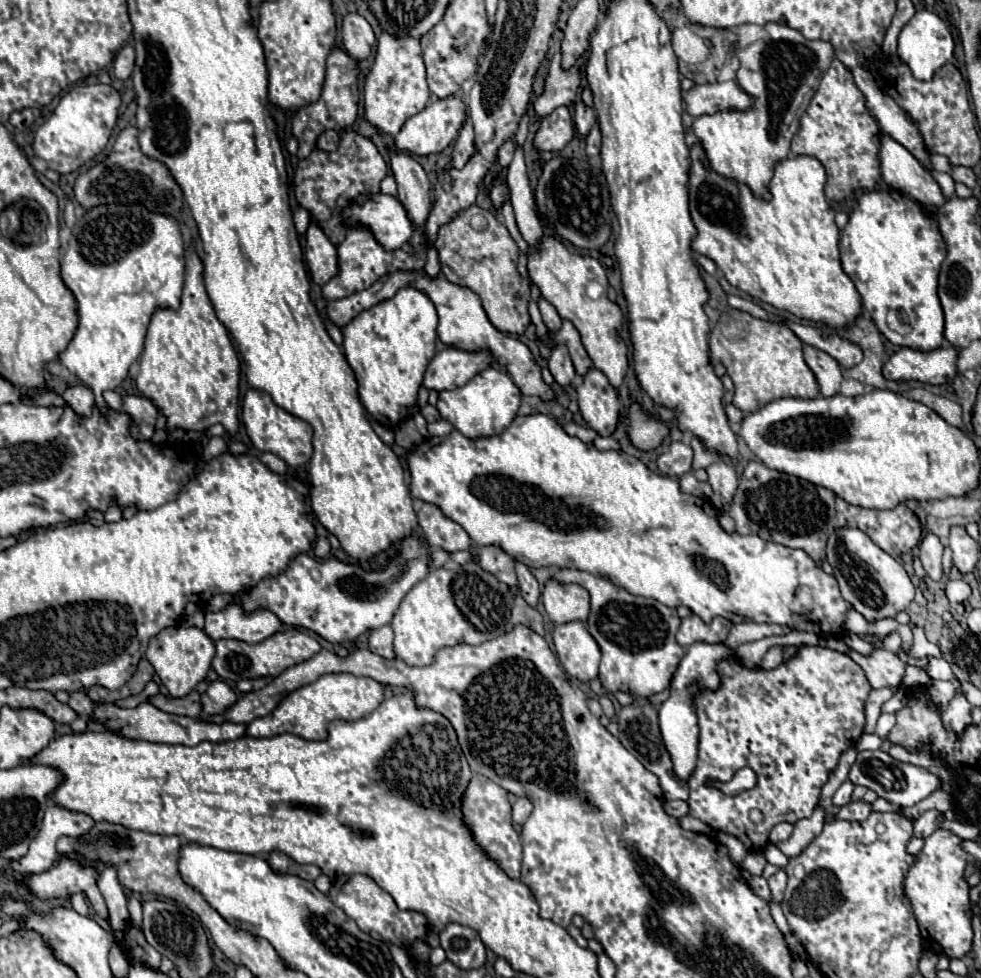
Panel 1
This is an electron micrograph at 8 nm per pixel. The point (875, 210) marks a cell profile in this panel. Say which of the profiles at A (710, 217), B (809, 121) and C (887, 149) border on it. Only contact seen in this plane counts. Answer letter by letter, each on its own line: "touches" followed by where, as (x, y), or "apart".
A: touches (846, 272)
B: touches (868, 191)
C: touches (906, 195)

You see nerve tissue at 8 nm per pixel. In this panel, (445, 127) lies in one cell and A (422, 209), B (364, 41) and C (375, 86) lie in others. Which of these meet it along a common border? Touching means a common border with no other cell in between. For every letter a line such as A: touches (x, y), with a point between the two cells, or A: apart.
A: touches (403, 152)
B: apart
C: touches (410, 117)

